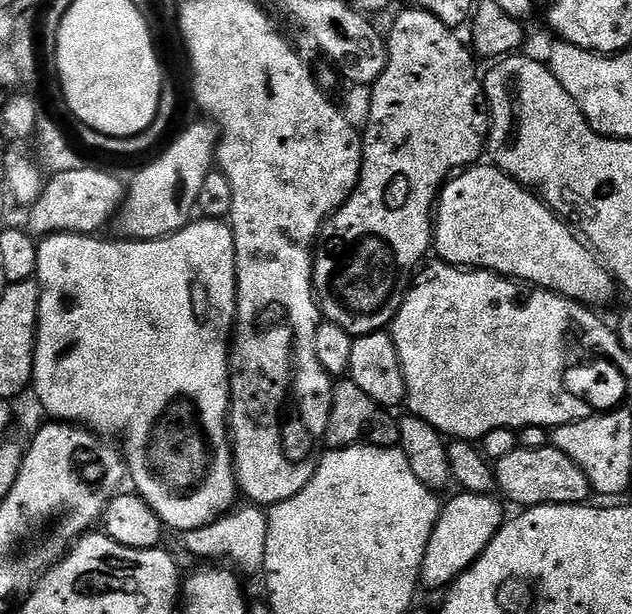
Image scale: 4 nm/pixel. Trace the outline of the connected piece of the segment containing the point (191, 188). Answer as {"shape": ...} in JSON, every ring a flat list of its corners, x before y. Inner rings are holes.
{"shape":[[202,122,188,127,155,162,148,163,135,176,131,186,129,183,122,209,116,218,127,239,151,242,167,238,190,225,196,214,200,187,215,165,218,145,215,127]]}

